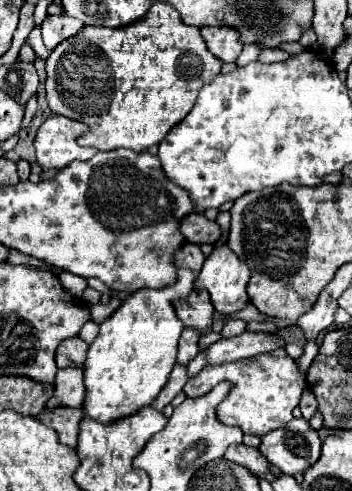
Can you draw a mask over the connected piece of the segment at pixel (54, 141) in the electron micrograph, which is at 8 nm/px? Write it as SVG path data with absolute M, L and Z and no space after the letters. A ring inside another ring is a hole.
M49 116L37 130L35 150L37 164L43 170L61 170L71 160L89 160L97 154L95 148L81 148L77 138L89 128L83 122L69 120L65 116Z

